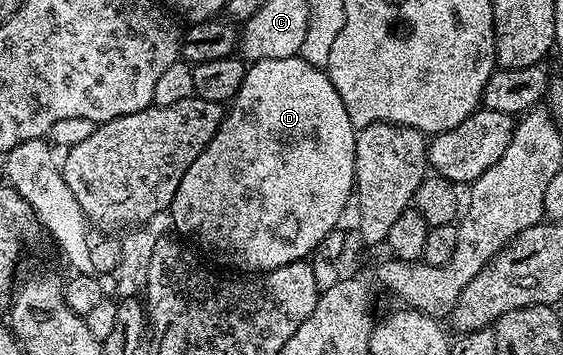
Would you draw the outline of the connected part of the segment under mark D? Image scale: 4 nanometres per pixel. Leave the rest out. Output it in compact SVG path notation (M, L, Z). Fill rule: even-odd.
M300 54L291 57L290 60L258 60L255 66L246 71L245 80L234 94L231 107L226 111L225 118L221 121L221 128L215 134L215 138L211 138L211 142L205 147L203 154L199 154L199 158L195 158L195 162L191 162L187 174L183 174L183 182L179 182L179 190L175 190L171 209L174 226L182 232L180 235L186 241L194 240L194 242L189 241L194 245L206 244L210 254L219 263L226 264L229 267L226 269L236 270L241 274L270 272L279 266L287 266L296 260L312 257L320 249L323 238L327 238L327 234L331 234L331 230L342 223L341 215L344 214L348 204L350 207L351 197L355 192L357 132L347 114L347 106L343 106L343 98L339 98L339 90L335 90L328 71L311 66L311 62L304 60Z

